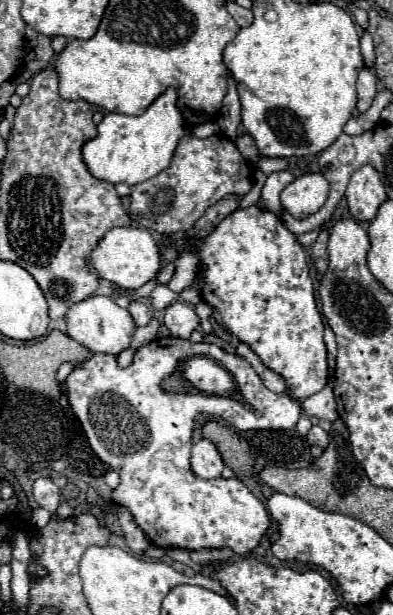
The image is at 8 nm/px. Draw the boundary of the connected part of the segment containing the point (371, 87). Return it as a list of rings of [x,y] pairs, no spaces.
[[[364,67],[358,73],[356,89],[358,89],[358,111],[366,111],[376,95],[376,75],[368,67]]]

